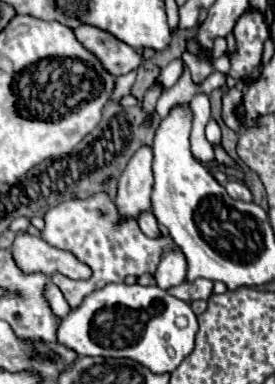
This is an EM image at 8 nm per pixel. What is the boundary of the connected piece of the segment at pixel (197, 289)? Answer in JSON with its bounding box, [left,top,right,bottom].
[168,279,212,301]

